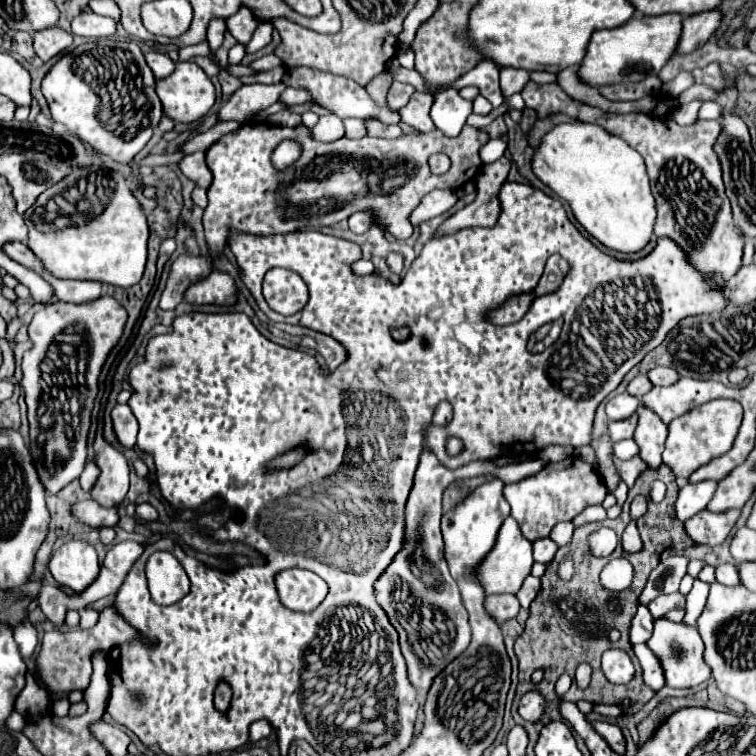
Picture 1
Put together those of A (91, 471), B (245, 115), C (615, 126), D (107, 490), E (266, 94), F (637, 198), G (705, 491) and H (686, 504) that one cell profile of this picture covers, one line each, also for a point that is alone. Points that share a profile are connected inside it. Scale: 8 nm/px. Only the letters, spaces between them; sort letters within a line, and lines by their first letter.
A
B E
C
D
F
G H

